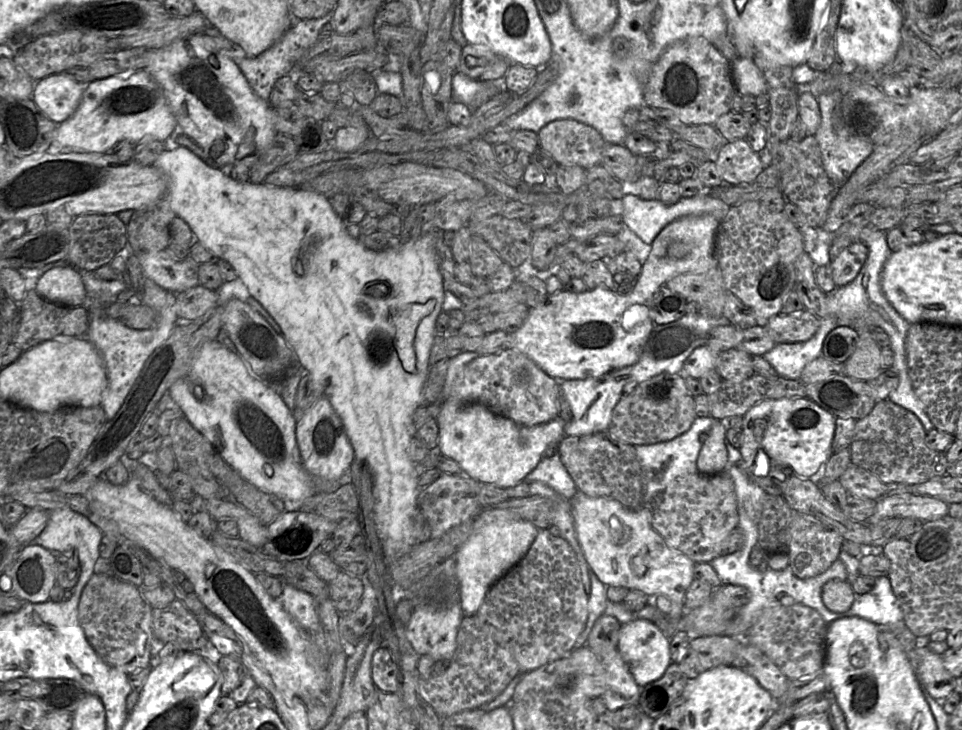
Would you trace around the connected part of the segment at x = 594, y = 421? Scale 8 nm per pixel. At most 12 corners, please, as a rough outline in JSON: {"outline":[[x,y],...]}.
{"outline":[[724,316],[655,324],[632,365],[559,380],[572,417],[564,436],[607,431],[623,395],[680,373]]}

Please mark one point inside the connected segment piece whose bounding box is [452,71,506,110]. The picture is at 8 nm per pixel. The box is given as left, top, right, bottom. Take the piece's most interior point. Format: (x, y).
(472, 93)

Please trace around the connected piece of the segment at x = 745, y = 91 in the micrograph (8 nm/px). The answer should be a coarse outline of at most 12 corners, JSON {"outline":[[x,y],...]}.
{"outline":[[737,53],[731,62],[736,91],[767,94],[766,79],[752,59]]}

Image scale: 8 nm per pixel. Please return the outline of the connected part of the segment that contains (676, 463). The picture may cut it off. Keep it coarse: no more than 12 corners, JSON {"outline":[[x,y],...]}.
{"outline":[[696,417],[672,440],[636,445],[649,507],[678,477],[699,473],[717,420]]}

